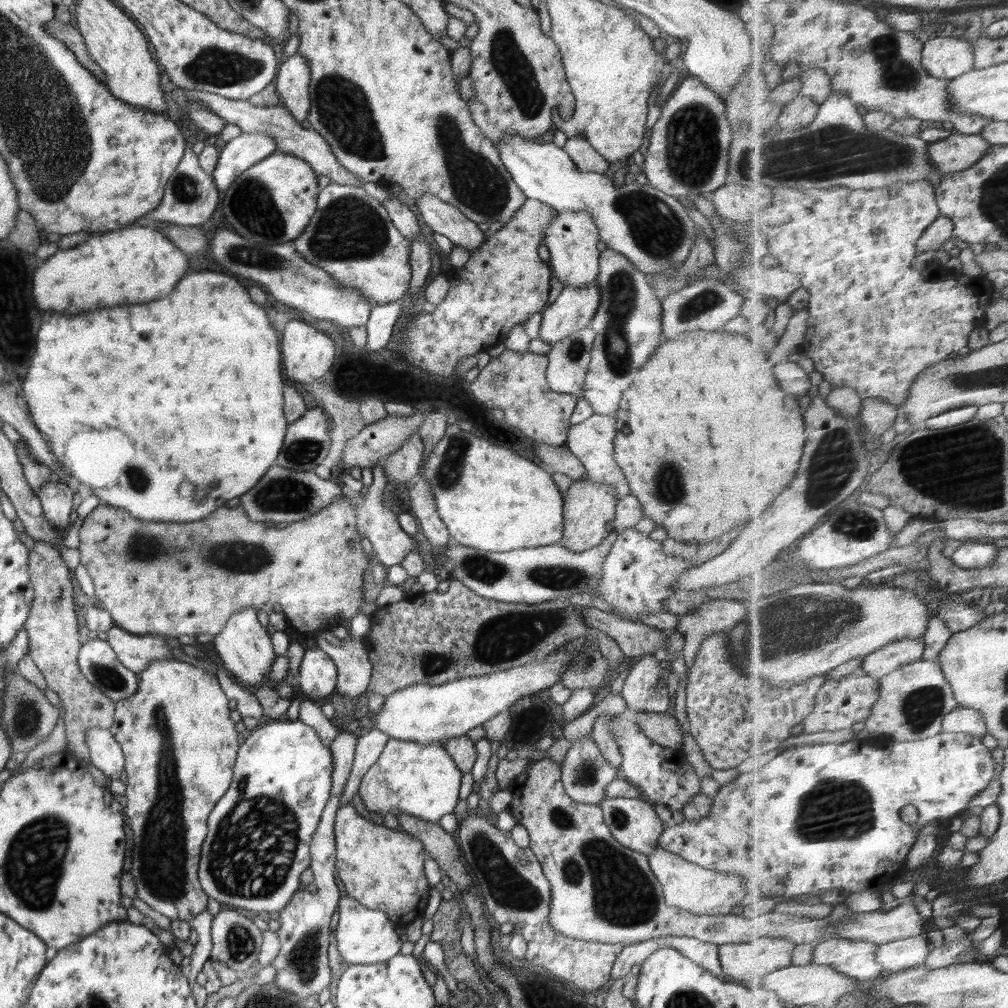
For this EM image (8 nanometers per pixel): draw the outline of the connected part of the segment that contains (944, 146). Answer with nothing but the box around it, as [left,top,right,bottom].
[931,133,994,175]

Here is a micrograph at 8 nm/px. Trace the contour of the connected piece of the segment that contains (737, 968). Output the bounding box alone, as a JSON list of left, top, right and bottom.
[718,937,797,983]

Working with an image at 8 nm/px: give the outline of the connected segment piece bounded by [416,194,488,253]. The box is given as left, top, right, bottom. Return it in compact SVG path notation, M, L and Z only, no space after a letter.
M424 194L416 202L422 220L434 231L450 239L456 246L475 253L488 237L454 206L434 198L432 194Z

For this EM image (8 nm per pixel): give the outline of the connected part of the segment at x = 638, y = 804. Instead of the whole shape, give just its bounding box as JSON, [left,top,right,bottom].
[599,798,665,856]

